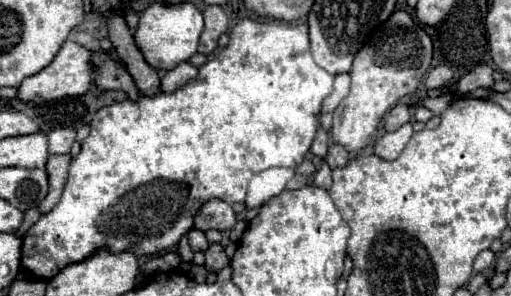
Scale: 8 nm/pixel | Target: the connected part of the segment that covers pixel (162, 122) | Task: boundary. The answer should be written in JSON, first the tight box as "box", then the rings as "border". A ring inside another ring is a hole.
{"box":[22,18,334,280],"border":[[[242,18],[230,32],[230,44],[226,48],[222,48],[220,54],[214,60],[200,66],[198,76],[194,80],[190,80],[188,84],[184,84],[182,88],[178,88],[176,92],[172,92],[172,94],[160,92],[152,98],[142,96],[138,102],[124,100],[124,102],[100,108],[96,112],[96,116],[90,124],[90,134],[82,142],[80,154],[70,162],[68,180],[64,184],[60,202],[48,214],[40,216],[40,220],[24,234],[22,270],[26,274],[30,274],[34,280],[52,280],[64,266],[82,262],[82,260],[94,256],[102,248],[112,252],[112,254],[130,252],[130,254],[140,258],[140,256],[154,256],[154,254],[160,254],[164,250],[170,250],[172,246],[178,246],[180,238],[194,228],[194,216],[200,212],[204,202],[208,202],[208,198],[220,198],[220,200],[226,200],[228,204],[244,202],[248,182],[254,174],[258,174],[262,170],[268,170],[268,168],[274,168],[274,166],[298,168],[302,164],[302,160],[308,154],[310,144],[314,140],[314,134],[320,126],[320,120],[318,120],[320,118],[320,104],[332,92],[332,84],[334,84],[334,78],[326,70],[322,70],[310,54],[308,26],[304,22],[288,24],[288,22],[278,22],[278,20],[270,18],[266,18],[266,20]]]}

